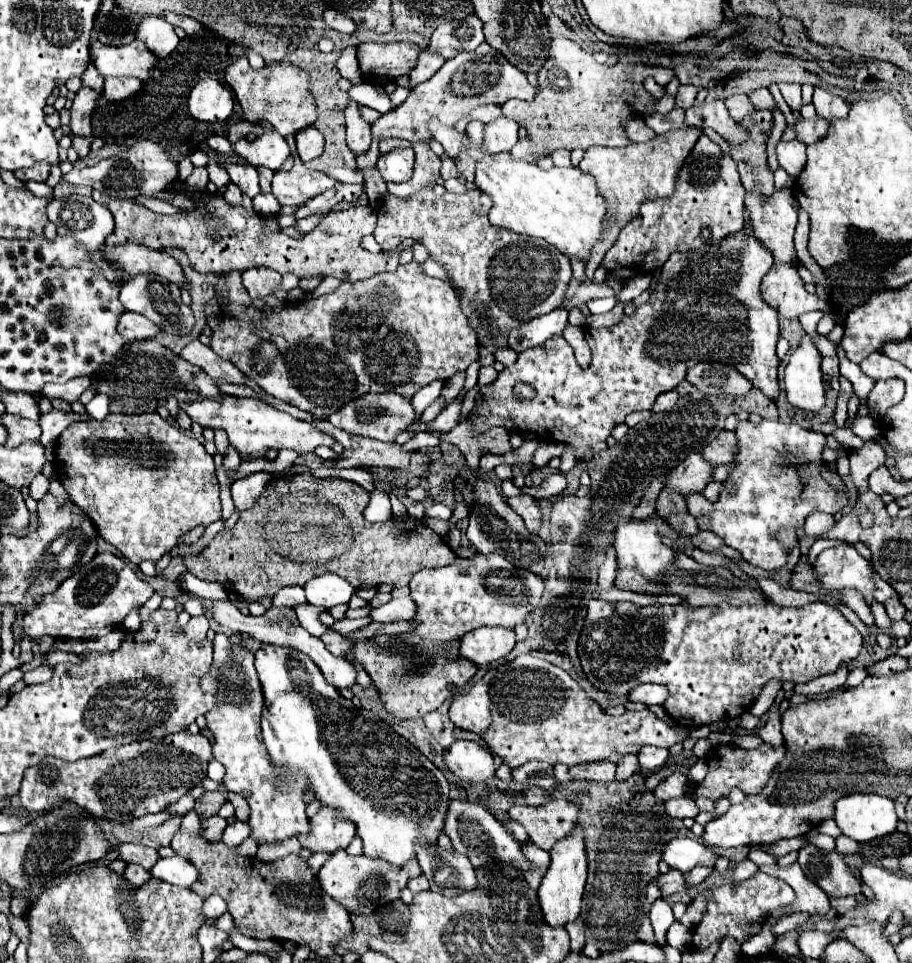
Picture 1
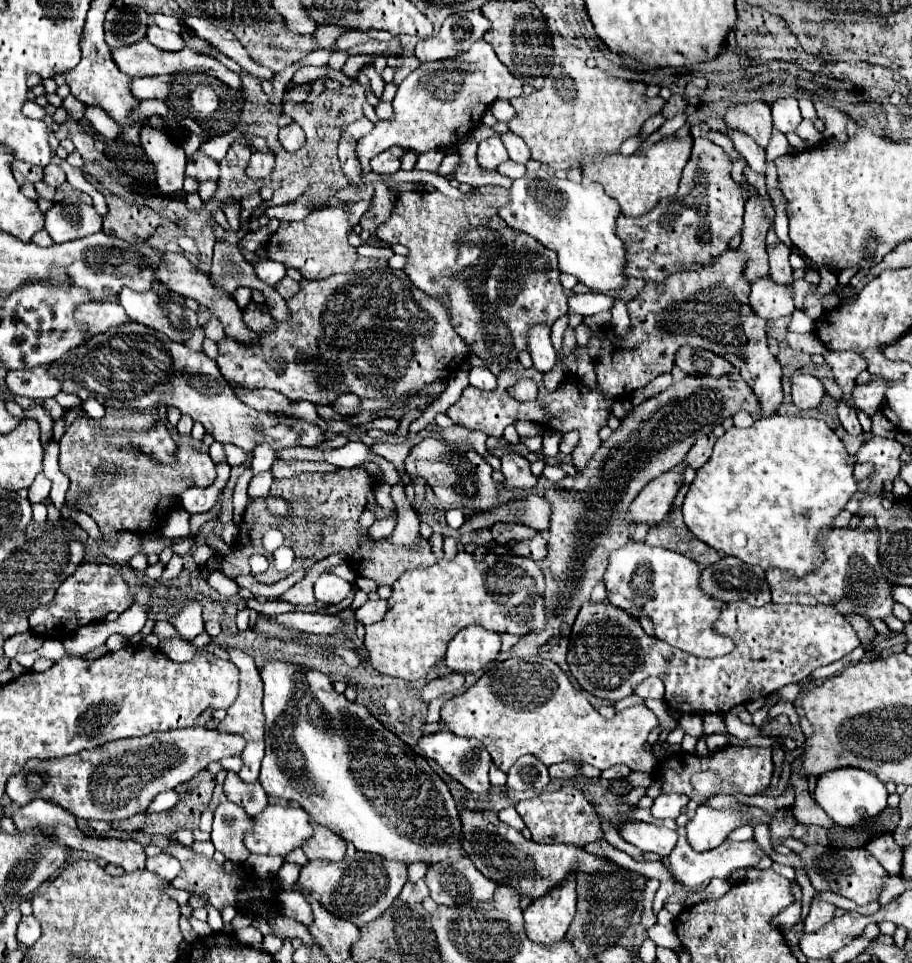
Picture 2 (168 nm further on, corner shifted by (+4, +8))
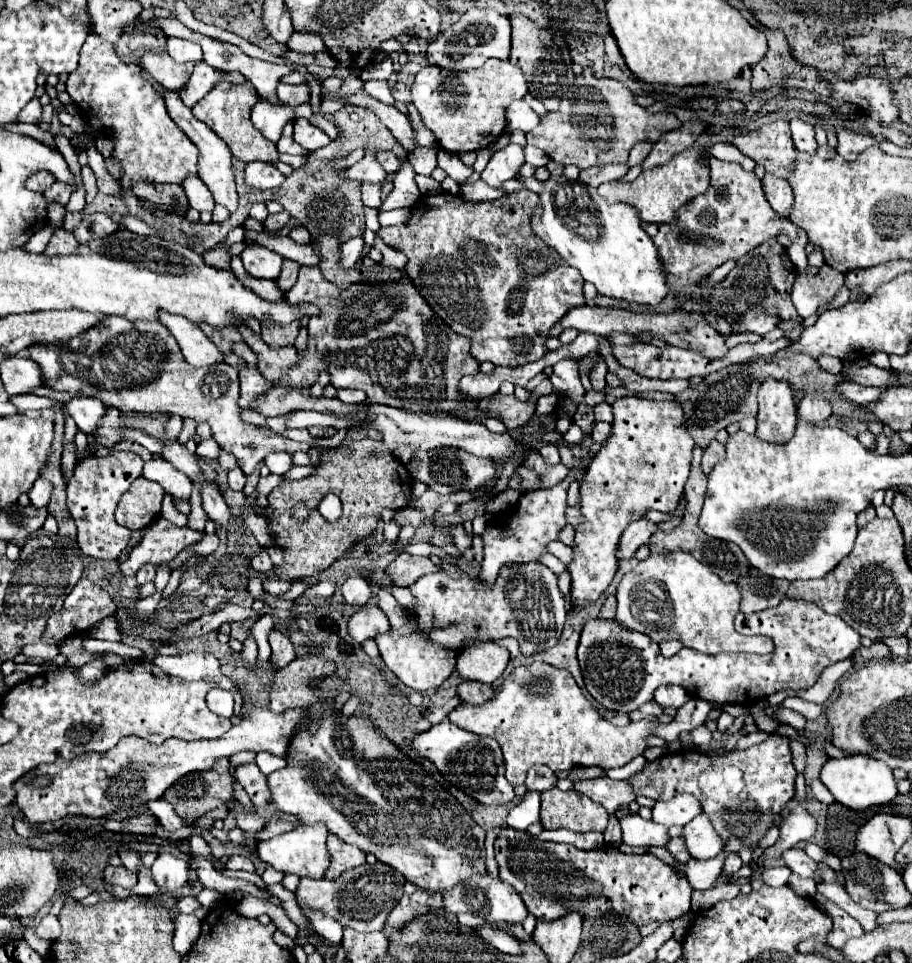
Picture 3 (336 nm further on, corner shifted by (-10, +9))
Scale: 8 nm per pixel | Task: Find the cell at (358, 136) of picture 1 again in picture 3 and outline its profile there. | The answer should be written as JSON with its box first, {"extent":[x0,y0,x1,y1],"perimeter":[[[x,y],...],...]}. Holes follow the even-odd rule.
{"extent":[362,184,382,208],"perimeter":[[[362,184],[362,202],[372,208],[382,206],[382,196],[380,196],[382,184]]]}

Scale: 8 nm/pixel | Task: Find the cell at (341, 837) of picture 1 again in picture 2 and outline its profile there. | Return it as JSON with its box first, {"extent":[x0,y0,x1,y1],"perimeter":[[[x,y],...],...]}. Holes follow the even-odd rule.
{"extent":[302,821,346,861],"perimeter":[[[312,821],[314,835],[302,845],[306,857],[312,859],[326,859],[326,861],[340,861],[346,853],[346,841],[334,833],[332,829],[326,829],[324,825]]]}

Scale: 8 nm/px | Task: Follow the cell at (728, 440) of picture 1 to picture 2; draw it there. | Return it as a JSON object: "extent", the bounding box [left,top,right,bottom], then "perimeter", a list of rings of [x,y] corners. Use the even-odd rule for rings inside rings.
{"extent":[686,433,716,469],"perimeter":[[[708,433],[708,435],[700,437],[700,439],[694,443],[694,447],[688,451],[688,455],[686,455],[688,465],[694,467],[694,469],[700,469],[702,465],[706,465],[708,459],[710,459],[710,455],[712,455],[714,443],[716,443],[716,435],[714,435],[714,433]]]}

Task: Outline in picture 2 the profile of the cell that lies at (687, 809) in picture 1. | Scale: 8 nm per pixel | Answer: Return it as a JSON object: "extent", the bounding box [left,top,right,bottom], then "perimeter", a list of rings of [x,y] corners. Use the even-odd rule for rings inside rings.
{"extent":[652,793,688,819],"perimeter":[[[662,793],[654,799],[654,805],[652,805],[652,815],[658,817],[658,819],[676,819],[684,807],[688,805],[688,797],[686,795],[678,795],[678,793]]]}

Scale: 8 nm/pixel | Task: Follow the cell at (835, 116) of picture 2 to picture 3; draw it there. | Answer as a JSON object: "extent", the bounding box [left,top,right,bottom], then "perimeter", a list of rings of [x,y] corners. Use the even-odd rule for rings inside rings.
{"extent":[836,130,878,160],"perimeter":[[[838,130],[838,148],[836,152],[844,160],[856,160],[860,152],[870,146],[878,146],[878,142],[870,134],[858,134],[852,130]]]}

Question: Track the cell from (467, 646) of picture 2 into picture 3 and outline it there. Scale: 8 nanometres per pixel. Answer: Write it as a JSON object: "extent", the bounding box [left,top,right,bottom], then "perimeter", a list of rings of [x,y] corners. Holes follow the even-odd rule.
{"extent":[456,642,510,684],"perimeter":[[[482,642],[472,648],[464,648],[456,656],[456,670],[464,680],[478,680],[492,684],[502,676],[510,660],[506,648],[494,642]]]}

